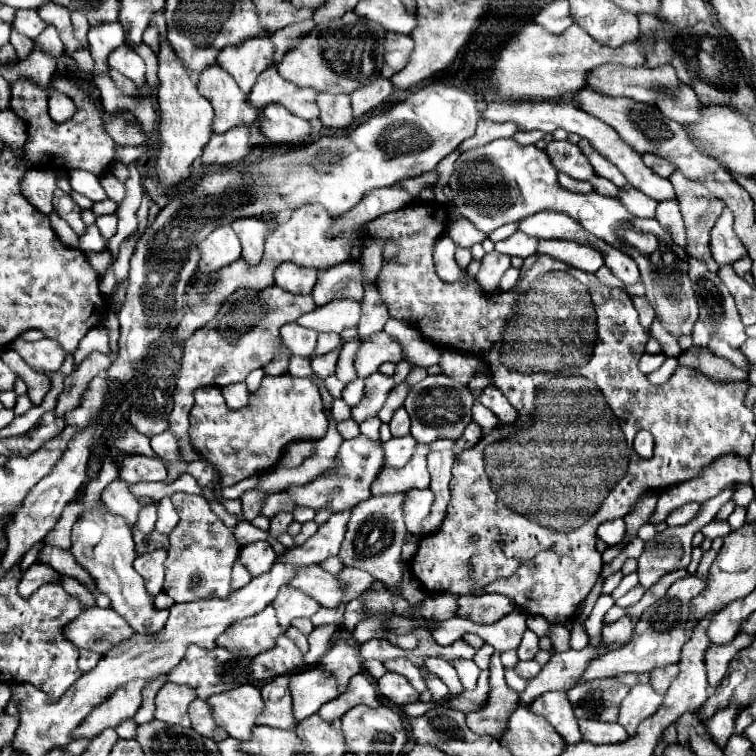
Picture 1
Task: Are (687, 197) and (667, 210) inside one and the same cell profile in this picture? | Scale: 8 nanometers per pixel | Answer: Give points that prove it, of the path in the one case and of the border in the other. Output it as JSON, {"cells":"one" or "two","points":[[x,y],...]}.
{"cells":"two","points":[[676,200],[678,202],[683,217],[683,222],[685,225],[686,248],[684,249]]}

